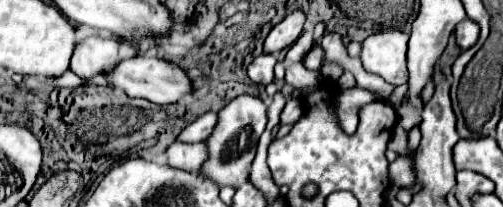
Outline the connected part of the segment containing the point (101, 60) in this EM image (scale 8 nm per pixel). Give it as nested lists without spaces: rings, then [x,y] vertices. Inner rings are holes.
[[[87,36],[81,38],[79,44],[75,44],[75,52],[71,56],[71,70],[79,78],[95,80],[97,76],[101,76],[121,60],[123,54],[121,54],[121,44],[117,40]]]

